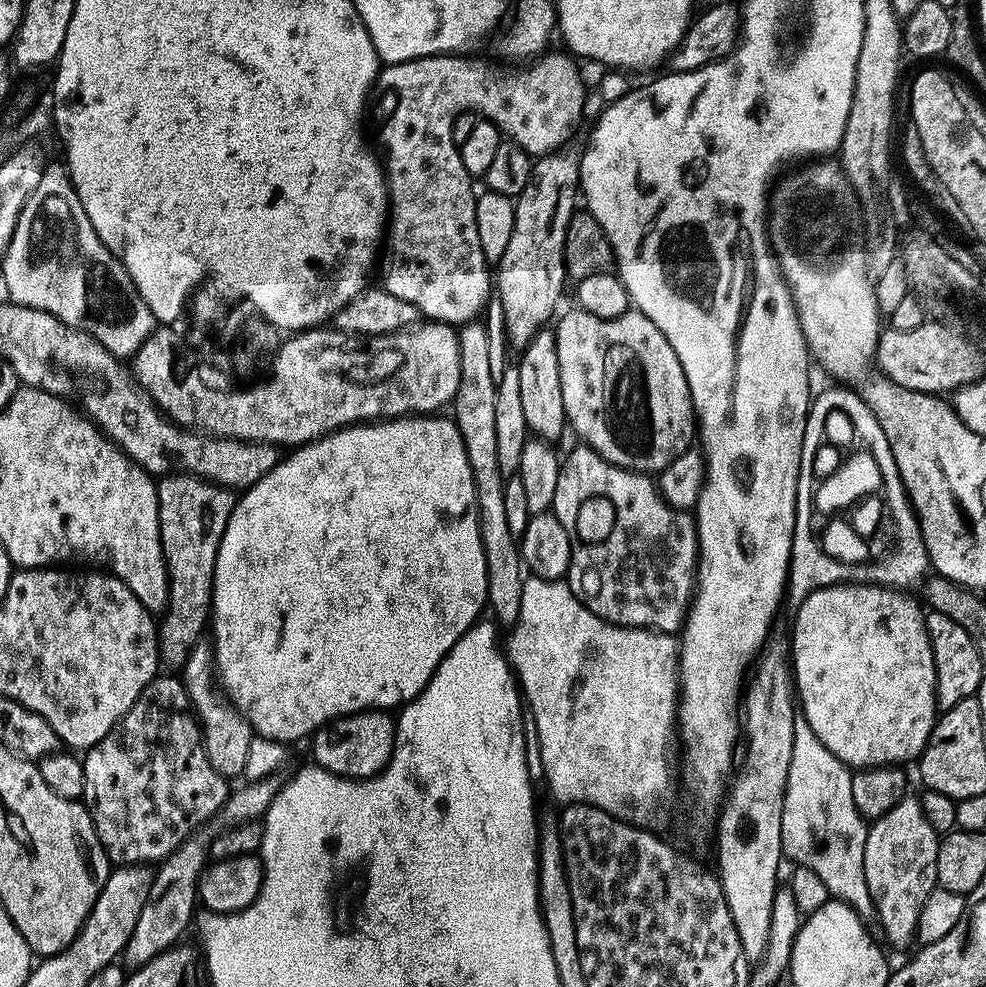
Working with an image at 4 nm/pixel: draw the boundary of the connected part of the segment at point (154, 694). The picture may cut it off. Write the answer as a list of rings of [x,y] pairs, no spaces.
[[[176,674],[157,675],[138,702],[118,721],[93,748],[83,753],[86,790],[82,803],[92,815],[92,825],[109,861],[116,866],[129,864],[155,865],[167,858],[197,828],[208,823],[226,802],[229,781],[210,766],[206,758],[204,737],[189,703],[183,679]]]

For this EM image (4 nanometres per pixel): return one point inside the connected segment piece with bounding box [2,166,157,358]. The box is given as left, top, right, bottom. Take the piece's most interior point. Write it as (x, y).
(55, 261)

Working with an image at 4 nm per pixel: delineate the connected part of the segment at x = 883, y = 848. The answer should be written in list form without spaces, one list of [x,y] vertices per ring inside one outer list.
[[[909,794],[882,818],[871,821],[866,838],[864,869],[866,886],[870,886],[870,898],[876,907],[876,916],[896,948],[904,948],[917,931],[924,903],[935,892],[938,870],[938,846],[941,837],[930,826],[930,818],[922,810],[919,799]]]

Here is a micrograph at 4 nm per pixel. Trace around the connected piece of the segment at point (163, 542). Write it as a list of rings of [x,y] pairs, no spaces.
[[[169,474],[159,481],[156,485],[156,493],[158,494],[158,506],[160,507],[160,545],[164,551],[164,561],[168,567],[168,607],[164,609],[158,620],[158,635],[160,637],[160,658],[165,665],[169,664],[169,669],[183,669],[186,658],[190,654],[190,650],[198,643],[198,636],[210,622],[210,613],[212,611],[212,579],[214,578],[214,566],[218,558],[218,546],[222,534],[226,530],[226,522],[230,522],[230,514],[234,510],[238,499],[237,493],[230,488],[224,488],[221,484],[213,484],[210,480],[204,480],[201,476],[189,476],[187,474]]]

